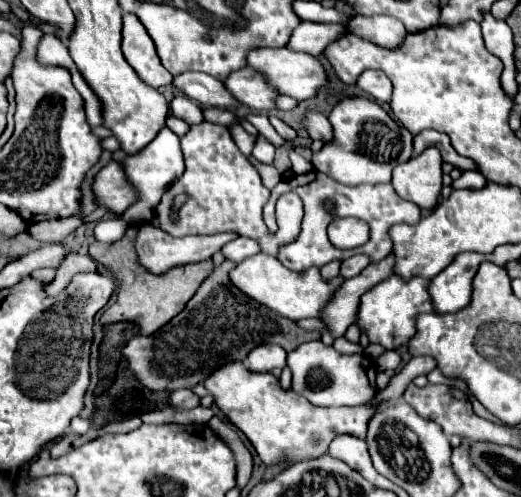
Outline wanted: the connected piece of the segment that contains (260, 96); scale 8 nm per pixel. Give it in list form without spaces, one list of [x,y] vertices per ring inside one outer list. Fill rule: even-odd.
[[[252,67],[234,71],[224,85],[242,105],[258,111],[274,109],[276,97],[280,95],[276,93],[276,89],[272,91],[272,83],[268,83],[268,79],[264,79],[264,75],[260,75],[258,71],[252,71]]]

